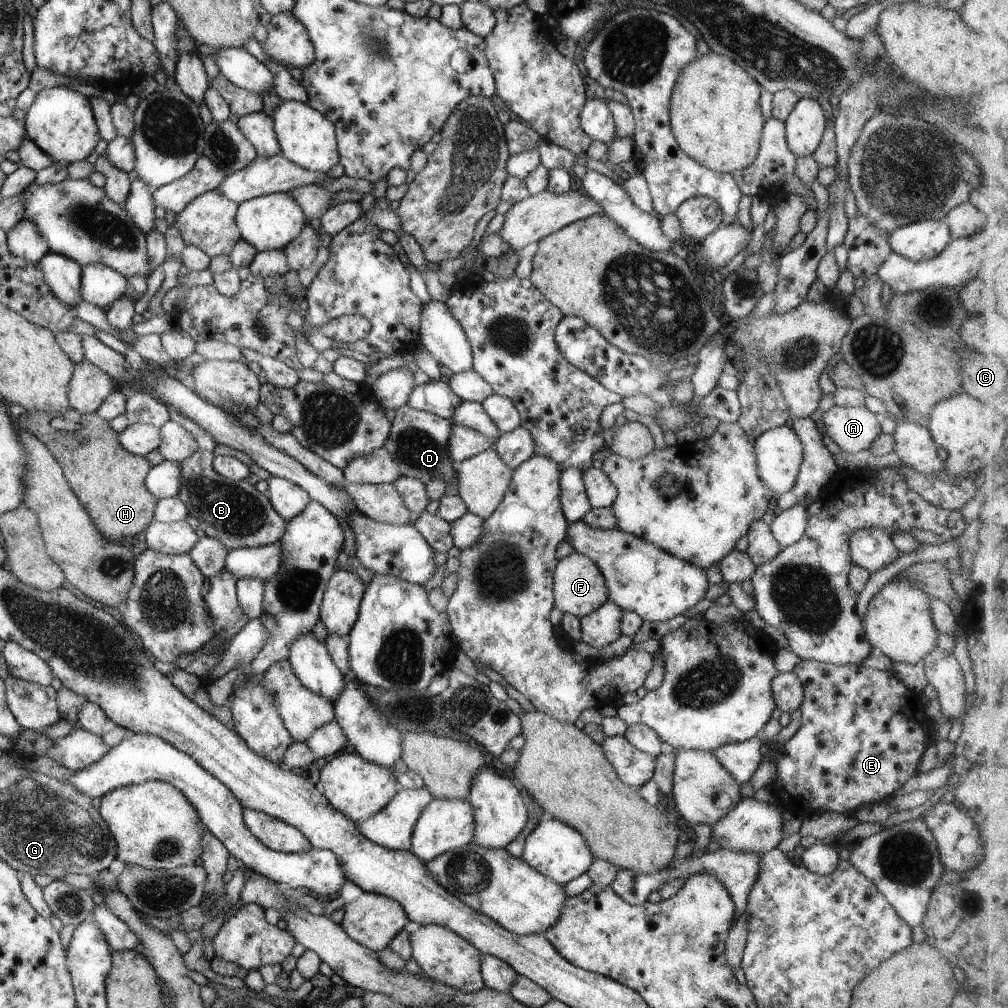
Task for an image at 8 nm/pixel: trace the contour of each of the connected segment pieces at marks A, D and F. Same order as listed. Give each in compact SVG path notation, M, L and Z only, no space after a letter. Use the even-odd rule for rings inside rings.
M832 406L823 415L824 430L846 453L862 452L871 448L883 432L881 417L866 407Z
M408 404L396 410L392 420L391 436L386 440L384 448L398 465L402 477L414 478L424 484L429 480L444 480L450 484L454 479L454 462L450 458L450 434L454 428L451 420L439 418L427 411L418 411Z
M571 553L559 560L553 573L553 604L564 614L572 614L581 619L595 612L608 601L608 588L604 576L590 558L579 553Z

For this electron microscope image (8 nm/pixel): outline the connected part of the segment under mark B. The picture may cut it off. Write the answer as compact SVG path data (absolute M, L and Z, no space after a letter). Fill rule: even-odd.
M174 408L169 410L170 419L182 424L196 440L197 448L196 452L182 460L180 462L180 492L176 494L179 500L186 504L189 515L196 518L200 522L199 528L201 528L206 537L213 537L220 540L226 549L238 549L247 547L260 547L267 546L268 544L279 543L284 528L286 527L286 521L284 521L278 512L274 510L269 499L264 494L261 494L256 490L255 486L245 481L232 481L228 478L223 478L220 474L217 474L213 470L214 448L216 448L216 442L210 434L204 432L196 422L192 422L190 418L184 418L182 414L178 414Z

